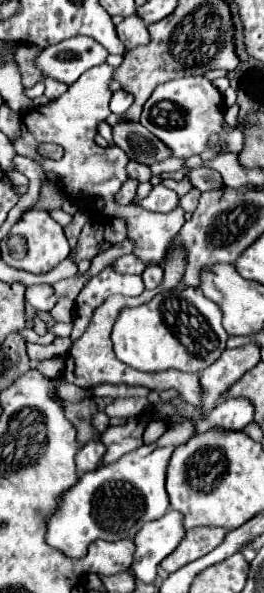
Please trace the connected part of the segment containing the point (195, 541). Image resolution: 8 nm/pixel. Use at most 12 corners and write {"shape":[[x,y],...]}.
{"shape":[[189,529],[161,567],[167,573],[219,547],[227,529]]}

